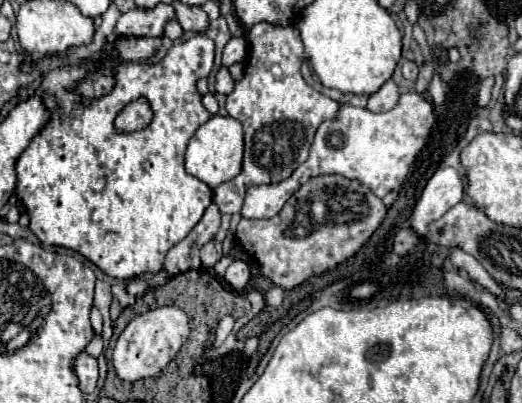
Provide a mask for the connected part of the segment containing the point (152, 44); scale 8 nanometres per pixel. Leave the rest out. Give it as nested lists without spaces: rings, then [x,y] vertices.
[[[116,39],[116,51],[124,61],[142,61],[154,55],[162,39]]]

